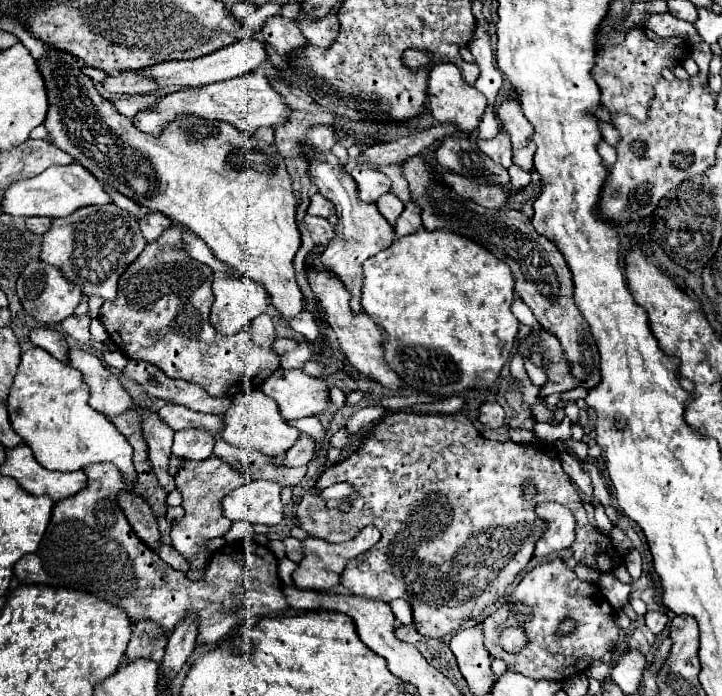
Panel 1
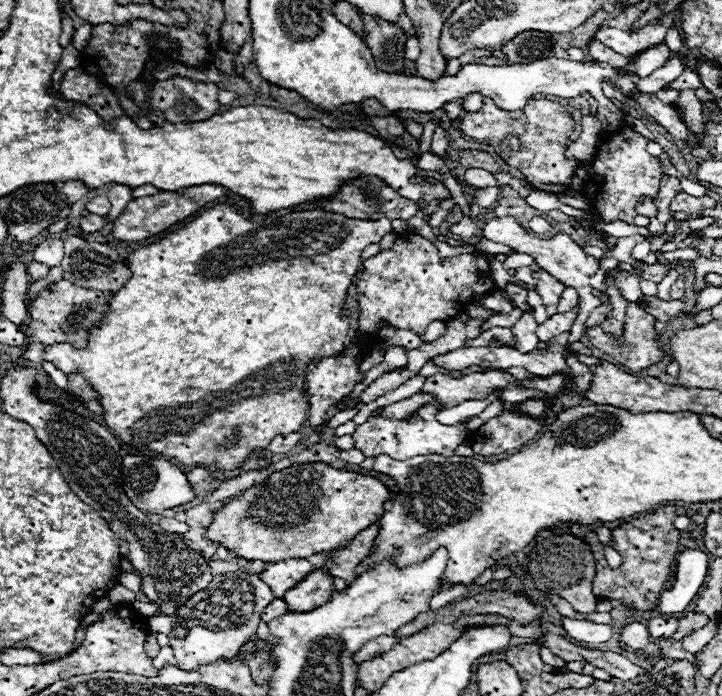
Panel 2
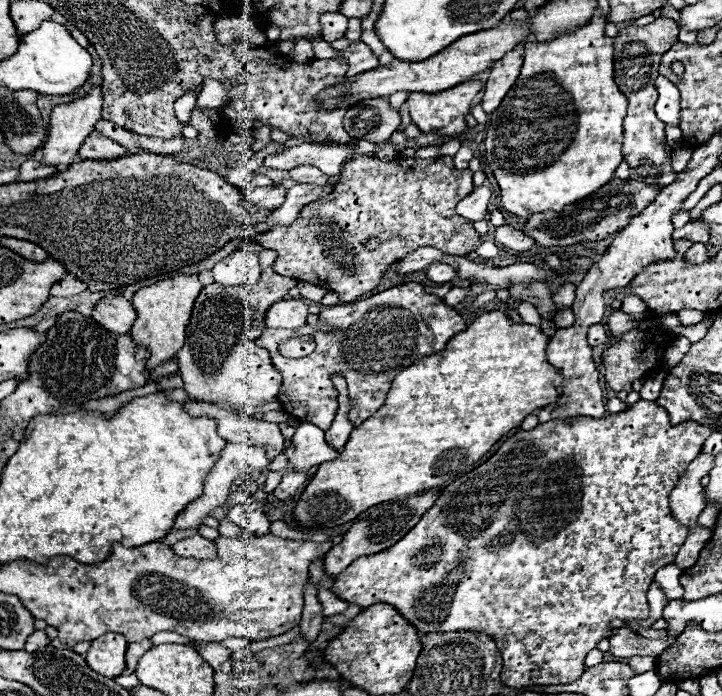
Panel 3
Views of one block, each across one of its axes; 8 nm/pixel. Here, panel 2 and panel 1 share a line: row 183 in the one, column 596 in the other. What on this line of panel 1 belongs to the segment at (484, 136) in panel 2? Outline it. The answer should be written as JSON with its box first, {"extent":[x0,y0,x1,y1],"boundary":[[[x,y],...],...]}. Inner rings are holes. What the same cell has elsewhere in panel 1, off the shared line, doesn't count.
{"extent":[296,414,622,638],"boundary":[[[386,414],[374,424],[372,434],[364,438],[358,450],[352,450],[338,464],[324,470],[324,474],[316,480],[316,488],[324,490],[340,482],[347,482],[354,488],[350,494],[350,508],[328,508],[322,492],[316,494],[308,490],[296,510],[300,526],[310,536],[326,542],[342,542],[342,534],[356,534],[358,528],[366,528],[368,524],[380,528],[380,542],[368,554],[348,564],[342,574],[342,586],[352,594],[384,602],[392,602],[396,598],[408,600],[412,604],[418,632],[428,638],[444,638],[446,634],[456,632],[464,622],[478,618],[484,608],[494,606],[494,602],[506,596],[508,586],[534,556],[536,540],[544,530],[544,522],[534,514],[536,502],[556,502],[570,508],[578,526],[576,542],[572,546],[578,564],[606,572],[614,570],[622,560],[622,556],[608,554],[606,544],[612,544],[612,540],[586,520],[586,510],[574,484],[562,470],[554,444],[534,440],[522,446],[512,440],[488,440],[478,434],[464,414]],[[526,480],[532,480],[538,488],[538,496],[530,502],[522,498],[522,484]]]}

